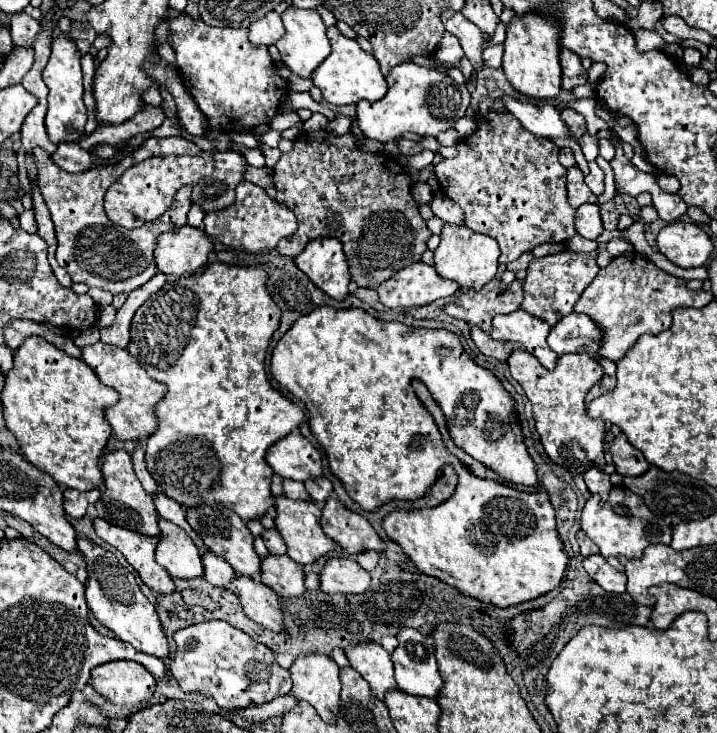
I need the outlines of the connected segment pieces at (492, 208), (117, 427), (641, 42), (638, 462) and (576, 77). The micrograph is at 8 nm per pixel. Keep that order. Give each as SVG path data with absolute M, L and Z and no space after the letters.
M481 99L477 121L477 131L471 137L459 141L459 155L453 159L443 159L435 165L435 175L439 177L441 191L449 199L453 199L465 213L463 225L497 239L501 249L499 263L503 265L515 261L525 251L533 251L541 243L563 243L571 239L575 235L575 209L567 201L567 169L559 163L559 147L549 139L537 139L533 133L523 129L523 125L513 115L495 113L491 99Z
M95 343L89 347L81 349L83 355L81 359L97 373L97 377L119 391L119 403L109 407L105 411L105 417L113 429L113 435L119 441L145 441L155 427L159 425L157 415L155 415L155 405L165 397L167 389L163 383L153 381L147 371L137 363L137 359L133 359L127 349L119 349L113 345L105 345L105 343Z
M639 29L639 31L635 31L635 39L637 39L637 47L639 47L639 51L665 49L665 45L667 45L659 33L655 33L655 31L647 31L647 29Z
M623 433L615 437L609 449L613 453L613 463L617 467L617 473L623 477L637 477L651 467L649 461L643 457L643 453L637 447L633 447Z
M561 47L561 69L563 69L563 89L573 89L577 85L587 85L587 69L581 65L577 53Z

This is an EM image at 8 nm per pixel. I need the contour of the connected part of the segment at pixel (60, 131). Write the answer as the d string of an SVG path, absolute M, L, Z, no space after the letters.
M59 35L53 39L51 57L47 61L47 67L43 69L43 81L49 87L49 109L45 115L45 127L47 135L53 143L61 141L77 141L85 133L87 123L87 109L83 105L83 71L81 71L81 53L75 47L75 41L67 35Z

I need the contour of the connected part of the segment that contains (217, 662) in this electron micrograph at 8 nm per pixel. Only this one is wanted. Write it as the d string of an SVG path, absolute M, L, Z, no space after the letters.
M205 621L175 633L177 651L169 665L185 693L211 697L221 709L261 705L291 691L289 671L275 661L275 653L225 621Z

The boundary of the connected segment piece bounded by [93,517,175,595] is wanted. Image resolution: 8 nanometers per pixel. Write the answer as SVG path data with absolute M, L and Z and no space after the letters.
M95 519L93 521L97 535L113 545L115 549L119 549L127 563L139 573L139 577L143 579L143 583L159 595L167 595L175 591L175 583L169 577L169 573L165 573L165 569L161 569L161 565L157 565L155 561L155 545L157 545L157 537L147 537L147 535L139 535L135 531L129 529L121 529L115 527L103 519Z

